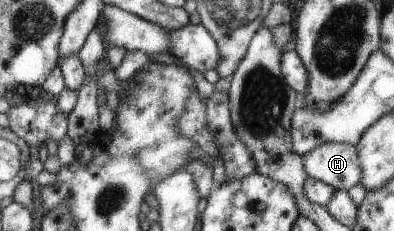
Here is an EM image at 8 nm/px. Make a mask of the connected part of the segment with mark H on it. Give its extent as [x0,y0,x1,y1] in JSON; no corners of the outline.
[303,143,361,190]

